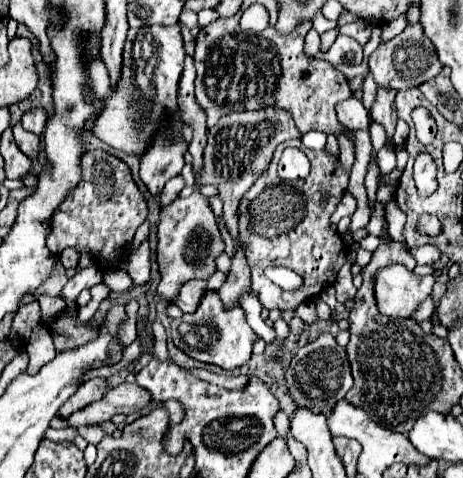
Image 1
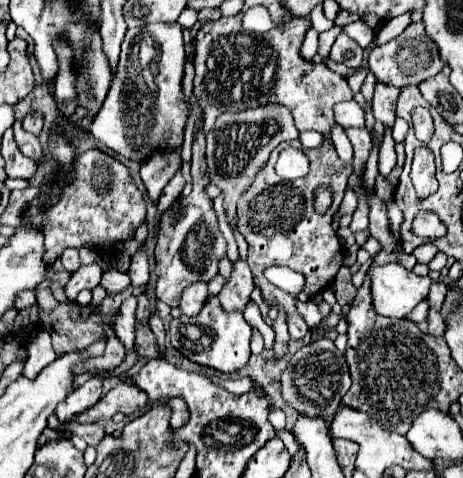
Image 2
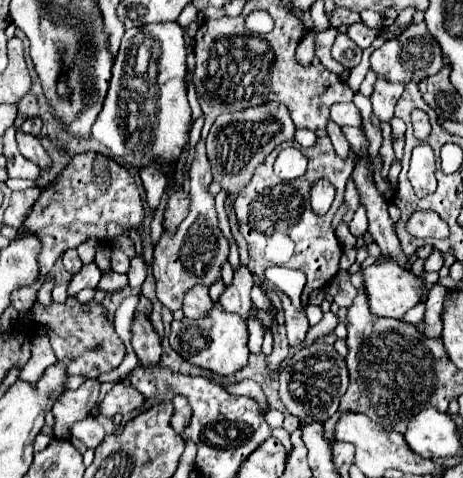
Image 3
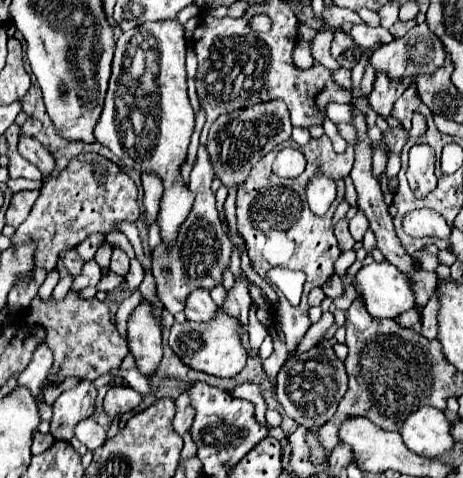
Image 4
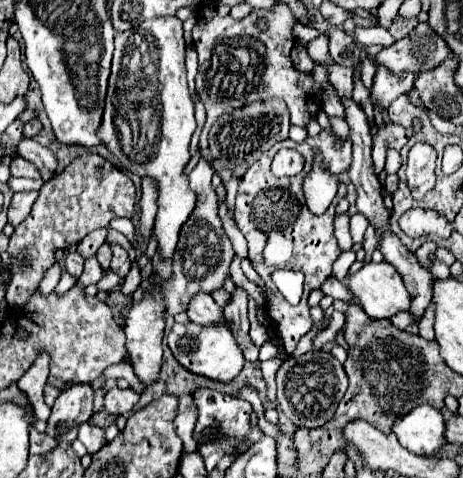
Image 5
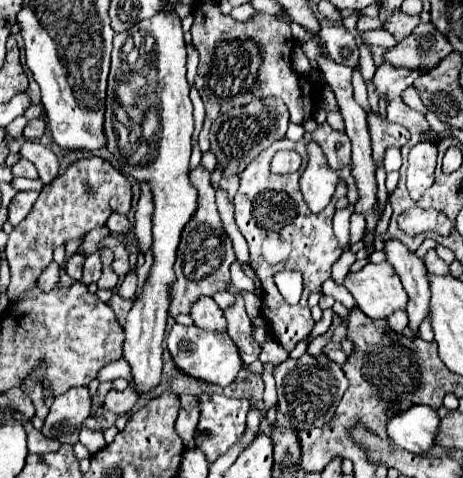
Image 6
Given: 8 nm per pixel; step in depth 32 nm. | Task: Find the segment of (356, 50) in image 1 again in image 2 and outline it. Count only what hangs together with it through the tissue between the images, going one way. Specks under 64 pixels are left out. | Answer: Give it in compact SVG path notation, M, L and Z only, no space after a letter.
M340 34L340 36L336 38L332 50L330 50L330 60L342 62L342 64L346 64L346 66L356 68L356 66L362 64L362 52L364 52L364 50L362 50L352 38L348 38L346 34Z

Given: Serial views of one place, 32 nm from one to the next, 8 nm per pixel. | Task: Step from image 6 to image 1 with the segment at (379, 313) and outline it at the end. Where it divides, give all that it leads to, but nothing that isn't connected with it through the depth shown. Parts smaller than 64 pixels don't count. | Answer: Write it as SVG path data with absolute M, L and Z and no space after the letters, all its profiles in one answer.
M392 264L376 274L378 310L392 318L410 318L432 294L434 276L416 276L404 264Z

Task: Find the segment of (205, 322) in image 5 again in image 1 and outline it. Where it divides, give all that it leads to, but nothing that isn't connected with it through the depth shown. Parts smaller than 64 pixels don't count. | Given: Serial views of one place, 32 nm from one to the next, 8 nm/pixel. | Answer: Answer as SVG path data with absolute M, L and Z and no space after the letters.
M188 280L188 284L184 284L184 288L180 288L174 304L182 312L194 312L200 304L204 288L206 288L206 280Z

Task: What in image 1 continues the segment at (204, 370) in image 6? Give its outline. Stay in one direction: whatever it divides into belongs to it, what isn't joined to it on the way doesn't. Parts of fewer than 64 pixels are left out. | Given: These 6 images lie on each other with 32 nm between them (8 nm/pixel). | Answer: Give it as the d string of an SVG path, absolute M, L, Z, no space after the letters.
M206 290L200 300L200 308L194 314L184 314L176 322L172 322L172 338L174 344L190 358L216 364L224 370L234 370L250 360L252 346L258 340L258 334L254 334L254 330L248 326L242 306L236 304L232 308L224 308L218 292Z

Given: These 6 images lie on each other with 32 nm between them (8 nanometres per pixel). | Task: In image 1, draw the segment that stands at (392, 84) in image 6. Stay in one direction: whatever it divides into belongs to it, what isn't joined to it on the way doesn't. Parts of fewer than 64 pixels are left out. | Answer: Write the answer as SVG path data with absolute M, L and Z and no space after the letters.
M378 88L378 96L370 108L370 116L374 122L382 124L386 130L386 138L388 138L388 146L394 148L394 128L396 128L396 108L394 108L394 96L396 92Z

